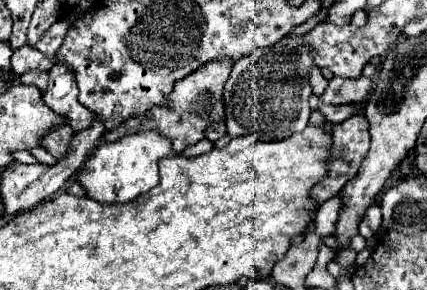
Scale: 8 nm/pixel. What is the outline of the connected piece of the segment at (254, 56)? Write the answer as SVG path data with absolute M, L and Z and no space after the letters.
M294 37L272 45L272 49L256 49L236 61L224 85L228 135L254 135L260 141L282 141L302 131L312 113L308 105L312 89L306 81L312 65L310 49L304 45L300 47Z

